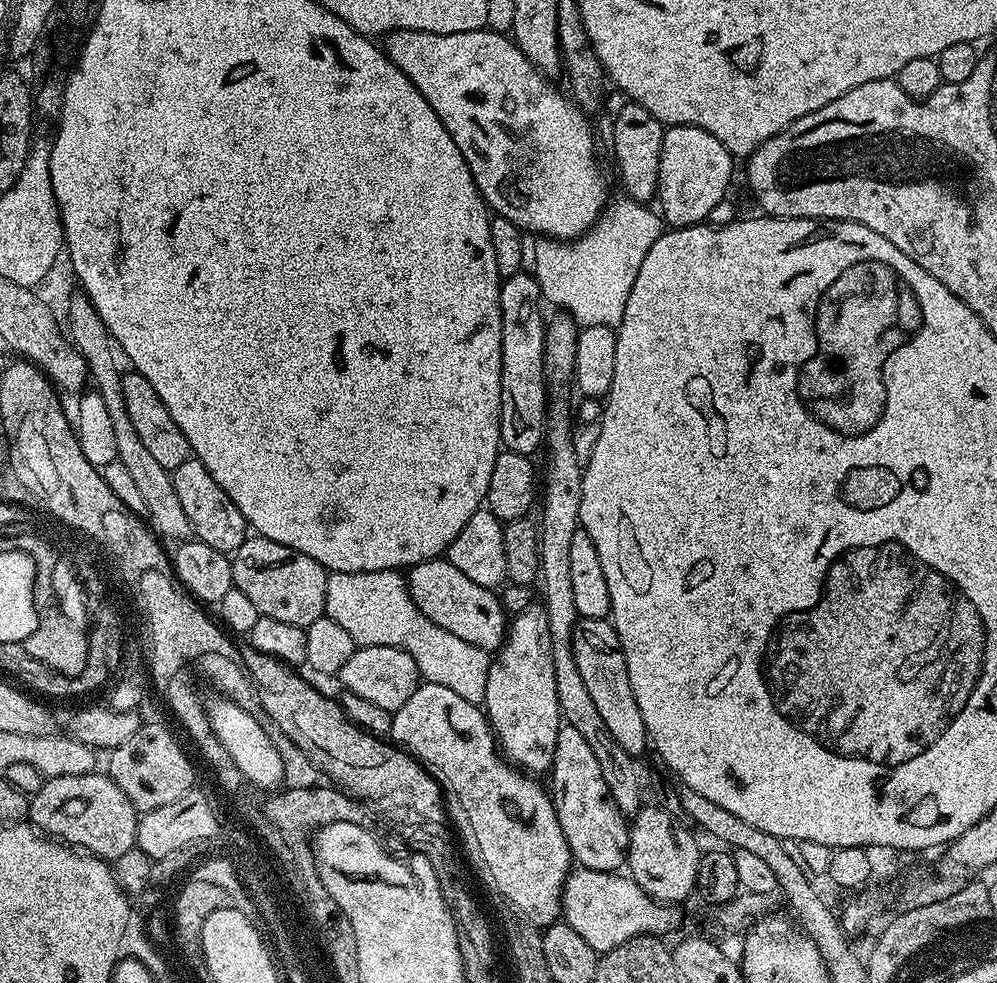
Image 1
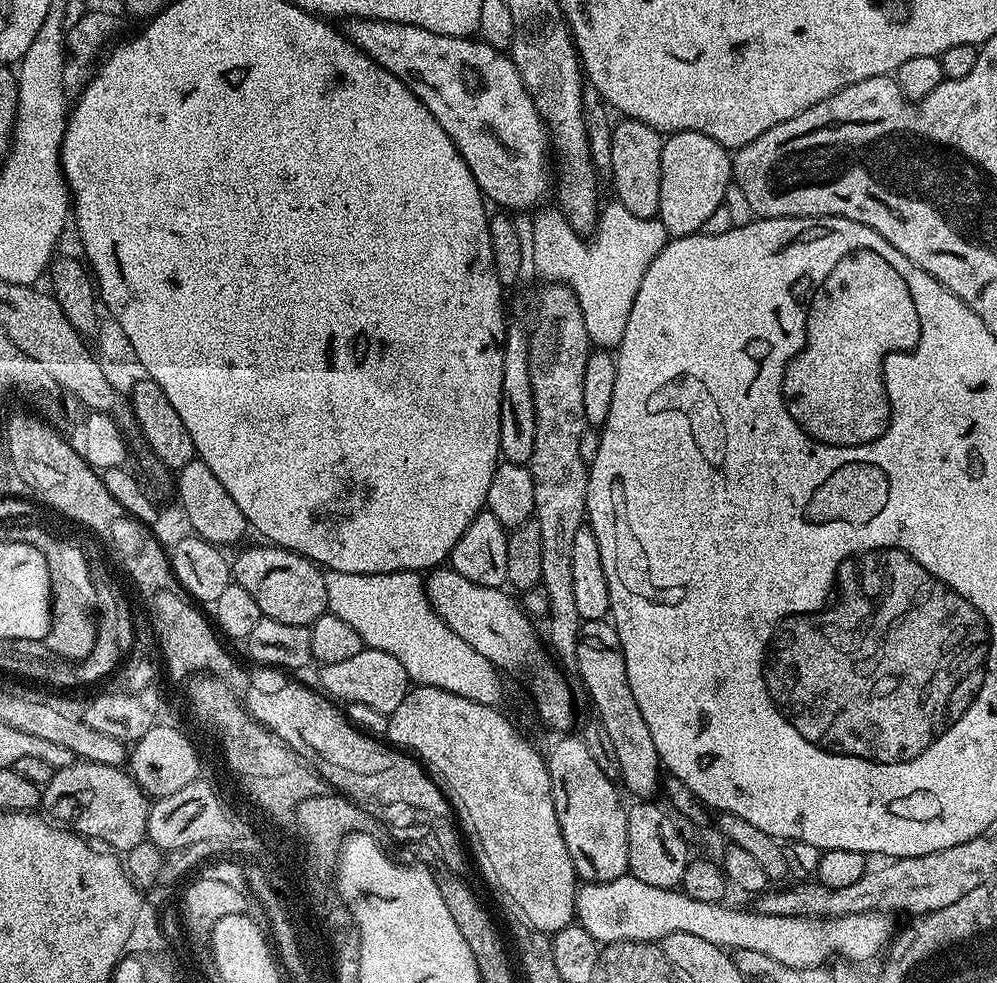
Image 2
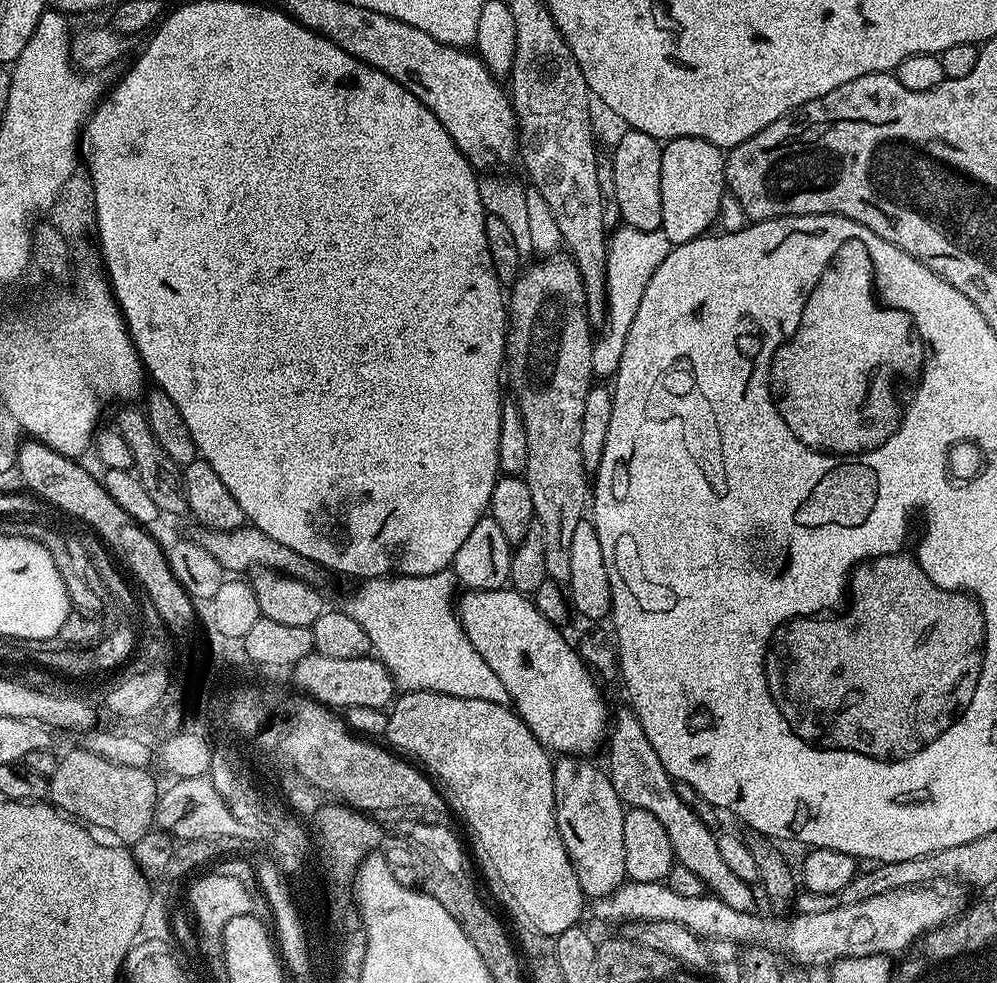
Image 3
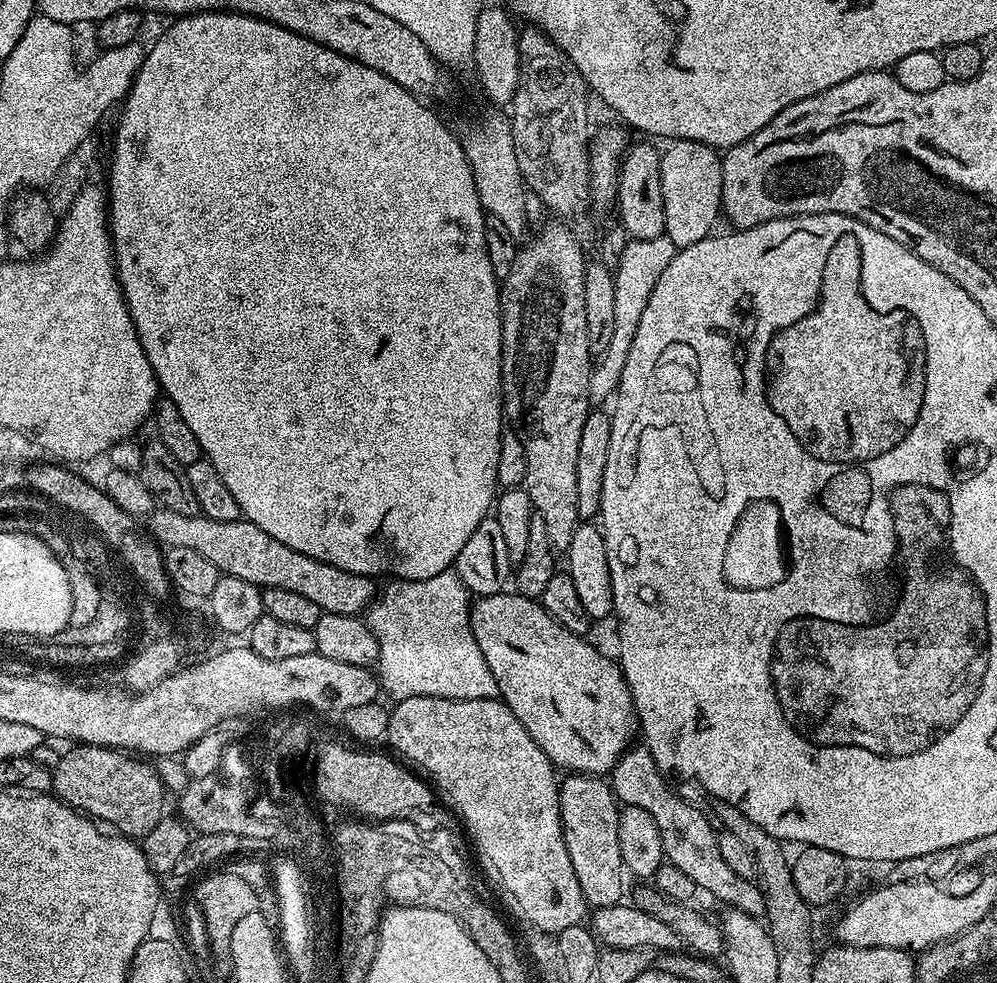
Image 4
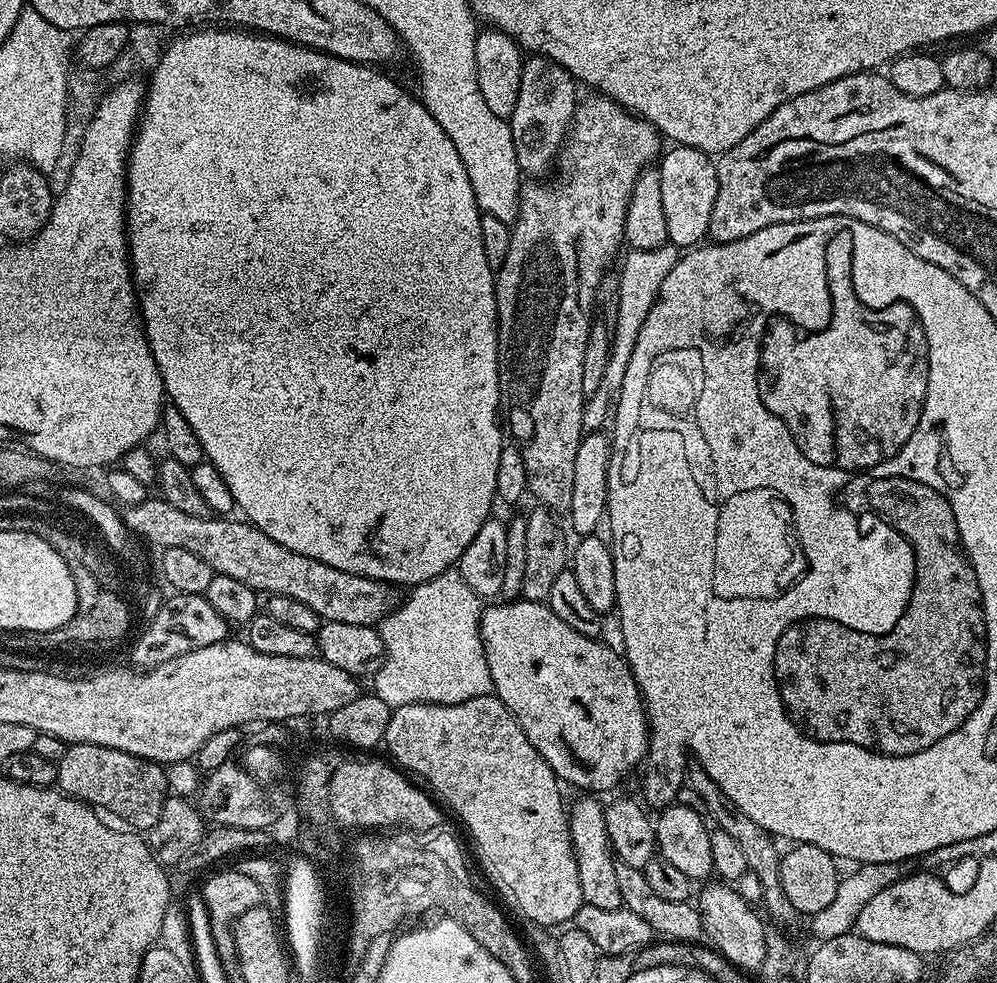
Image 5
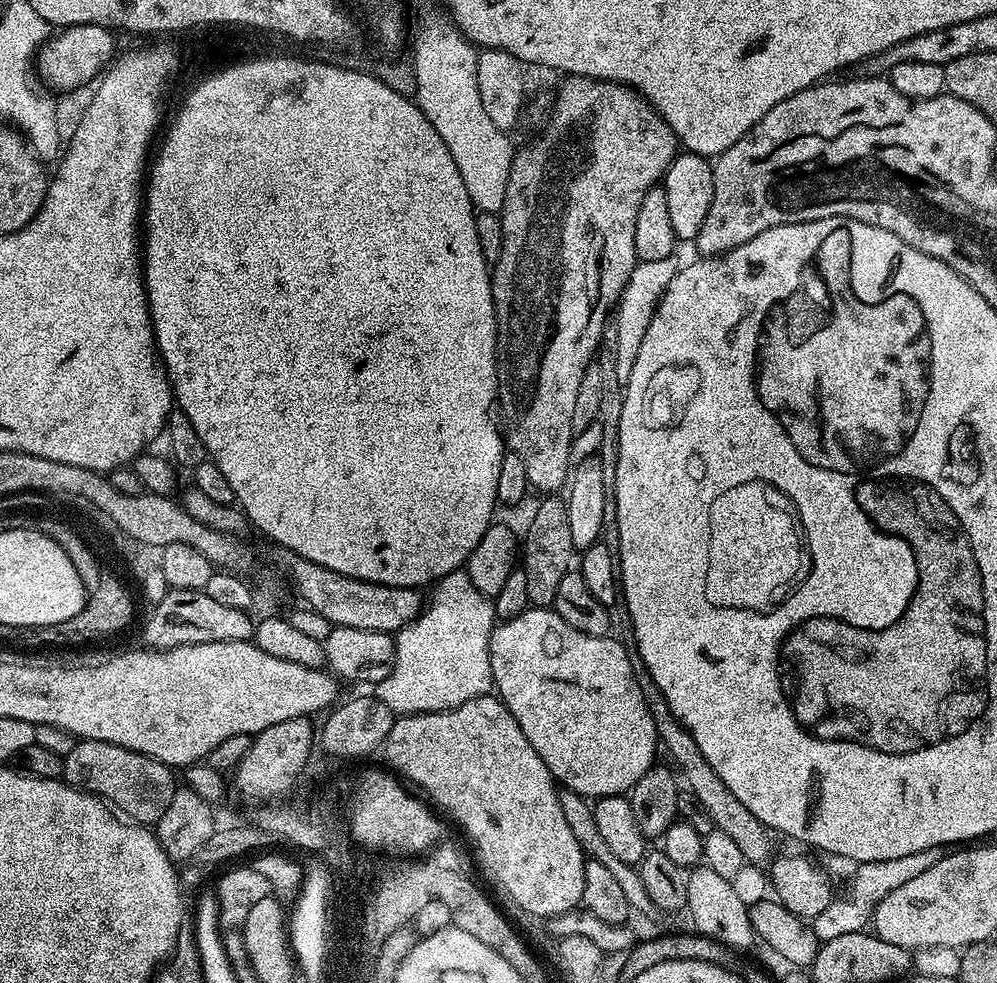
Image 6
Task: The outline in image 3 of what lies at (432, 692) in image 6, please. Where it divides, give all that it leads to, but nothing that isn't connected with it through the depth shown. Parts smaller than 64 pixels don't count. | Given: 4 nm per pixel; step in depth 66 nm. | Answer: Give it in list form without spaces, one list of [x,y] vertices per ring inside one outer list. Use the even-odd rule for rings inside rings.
[[[451,571],[429,576],[373,576],[357,584],[360,585],[345,598],[342,610],[366,630],[366,638],[372,640],[372,652],[390,670],[401,693],[441,692],[454,698],[509,703],[506,686],[486,666],[460,625],[454,603],[458,581]]]

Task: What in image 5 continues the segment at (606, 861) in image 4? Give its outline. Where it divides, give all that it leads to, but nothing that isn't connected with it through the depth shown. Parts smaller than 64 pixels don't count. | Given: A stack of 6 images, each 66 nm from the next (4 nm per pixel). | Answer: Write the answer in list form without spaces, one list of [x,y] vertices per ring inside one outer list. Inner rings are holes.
[[[584,794],[581,797],[581,800],[576,800],[573,804],[571,801],[567,813],[572,849],[578,862],[578,882],[582,882],[582,898],[585,904],[598,906],[601,910],[618,910],[624,904],[615,874],[618,861],[606,834],[605,805],[599,804],[595,795]]]

